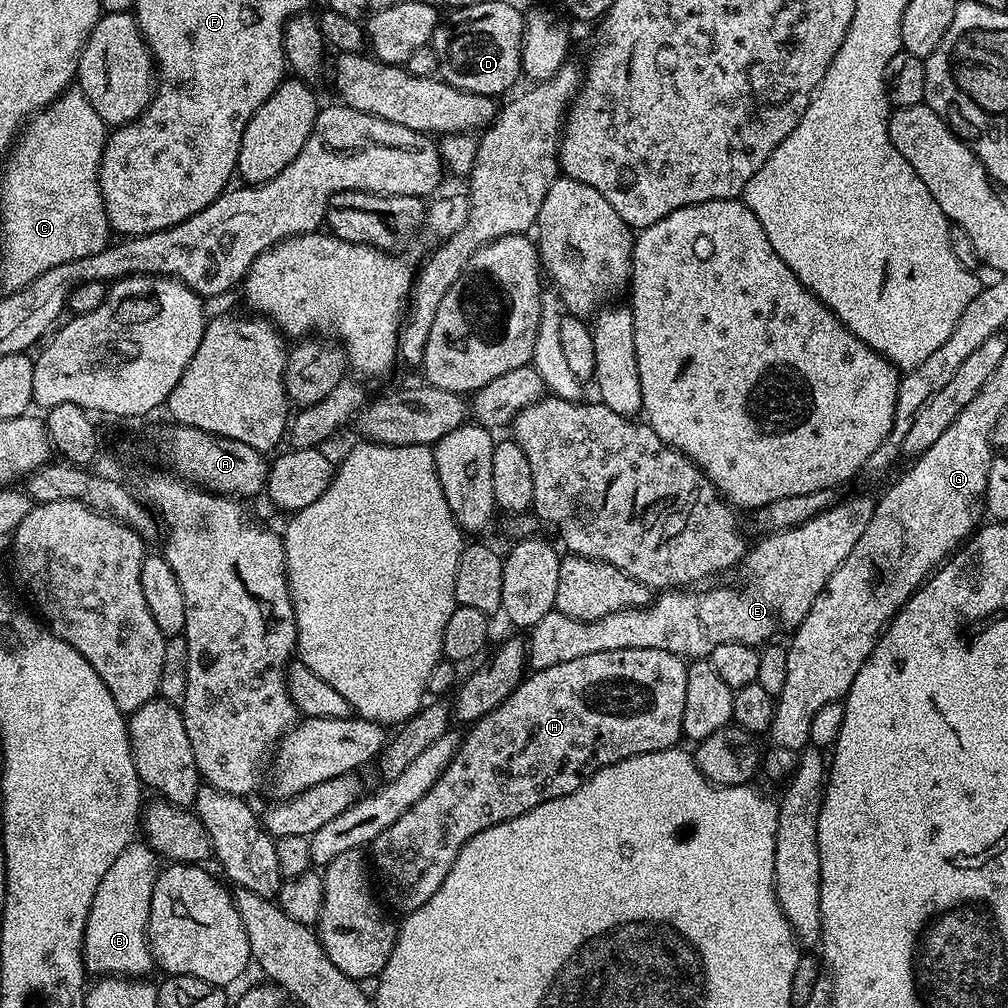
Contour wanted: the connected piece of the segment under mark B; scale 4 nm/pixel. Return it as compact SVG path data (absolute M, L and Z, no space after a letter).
M133 842L114 858L114 863L94 894L90 914L84 931L84 963L89 969L94 968L98 974L108 974L110 970L120 970L122 974L142 974L148 967L153 967L152 953L148 947L148 919L150 918L150 898L154 894L154 882L158 871L158 856L144 842Z

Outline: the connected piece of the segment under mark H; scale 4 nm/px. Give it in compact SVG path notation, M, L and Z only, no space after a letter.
M622 648L616 650L606 650L605 652L594 652L585 656L570 658L564 662L558 662L554 666L537 668L527 678L521 680L514 691L505 698L501 704L495 705L485 716L481 715L475 723L467 730L468 733L462 736L458 747L452 753L452 759L440 771L436 781L428 787L420 799L412 803L408 811L401 814L389 828L382 830L378 838L370 845L370 864L380 875L380 880L384 883L384 892L388 895L388 900L400 911L400 914L407 914L418 910L438 890L438 886L444 884L446 874L452 872L454 858L459 855L460 847L466 843L471 836L479 836L486 828L507 825L515 821L517 816L526 814L532 808L537 808L539 804L547 804L554 798L562 798L562 794L577 792L585 782L598 770L602 770L611 764L617 764L620 760L625 760L638 754L647 752L657 752L673 747L677 743L676 739L681 739L684 727L682 726L682 714L686 706L686 674L688 669L685 661L681 657L670 654L666 650L656 650L654 648Z

